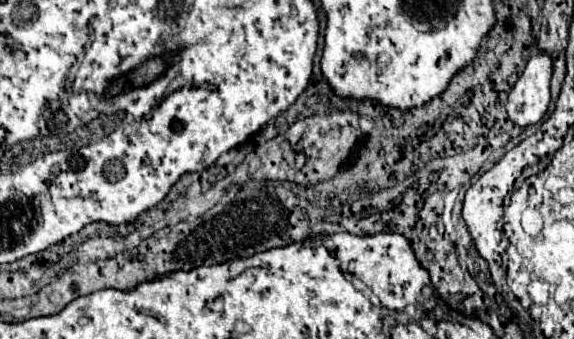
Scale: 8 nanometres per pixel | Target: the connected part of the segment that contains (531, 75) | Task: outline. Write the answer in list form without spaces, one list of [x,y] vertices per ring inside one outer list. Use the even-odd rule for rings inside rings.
[[[543,51],[529,59],[523,75],[517,79],[507,101],[507,115],[515,125],[535,125],[547,113],[551,71],[551,59],[547,59]]]

